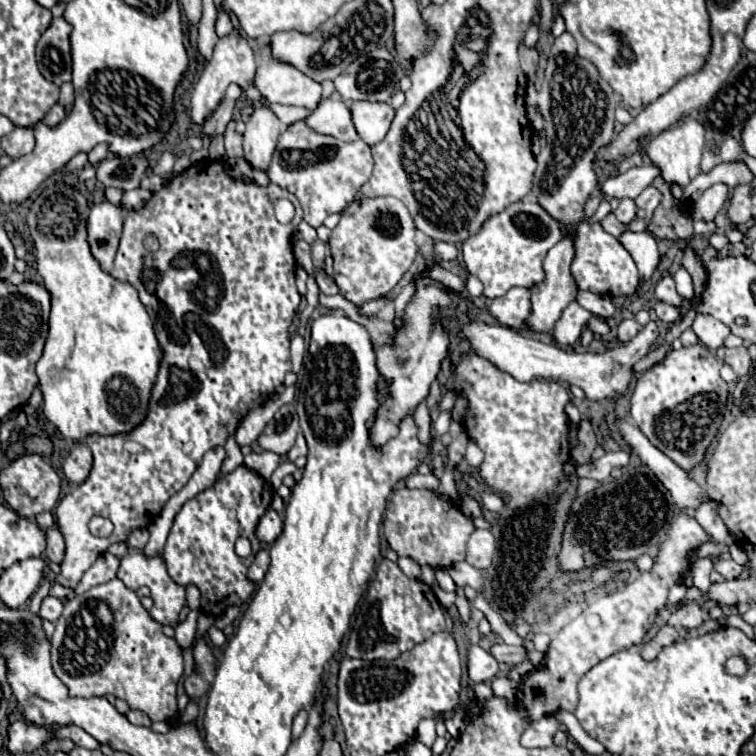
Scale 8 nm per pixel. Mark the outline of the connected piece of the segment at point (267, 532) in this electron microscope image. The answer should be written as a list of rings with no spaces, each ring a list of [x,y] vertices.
[[[269,508],[265,514],[263,514],[263,520],[259,520],[259,528],[257,528],[257,536],[259,540],[267,542],[267,544],[273,544],[283,532],[283,520],[281,516]]]

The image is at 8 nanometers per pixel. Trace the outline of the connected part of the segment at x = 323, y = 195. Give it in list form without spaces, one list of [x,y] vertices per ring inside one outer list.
[[[303,120],[285,128],[267,168],[271,182],[287,188],[299,198],[305,212],[305,222],[309,222],[313,228],[321,226],[329,214],[343,212],[345,206],[355,198],[361,184],[371,176],[371,172],[373,156],[363,140],[343,142],[333,136],[319,134],[311,130]]]

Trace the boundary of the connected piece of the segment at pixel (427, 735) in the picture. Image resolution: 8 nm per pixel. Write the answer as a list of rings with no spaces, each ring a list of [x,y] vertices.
[[[423,720],[417,728],[417,736],[415,740],[417,742],[423,742],[425,746],[433,746],[437,734],[435,734],[435,720]]]

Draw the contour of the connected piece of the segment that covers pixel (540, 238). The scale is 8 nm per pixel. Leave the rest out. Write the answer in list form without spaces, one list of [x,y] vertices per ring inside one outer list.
[[[529,193],[528,196],[509,204],[505,210],[489,216],[481,230],[473,236],[469,236],[463,242],[463,256],[465,266],[469,274],[477,276],[485,290],[483,296],[497,298],[503,296],[513,286],[525,286],[537,284],[543,280],[543,268],[541,262],[551,246],[555,246],[563,236],[563,230],[559,228],[559,222],[547,216],[543,208],[539,208],[537,198]]]

